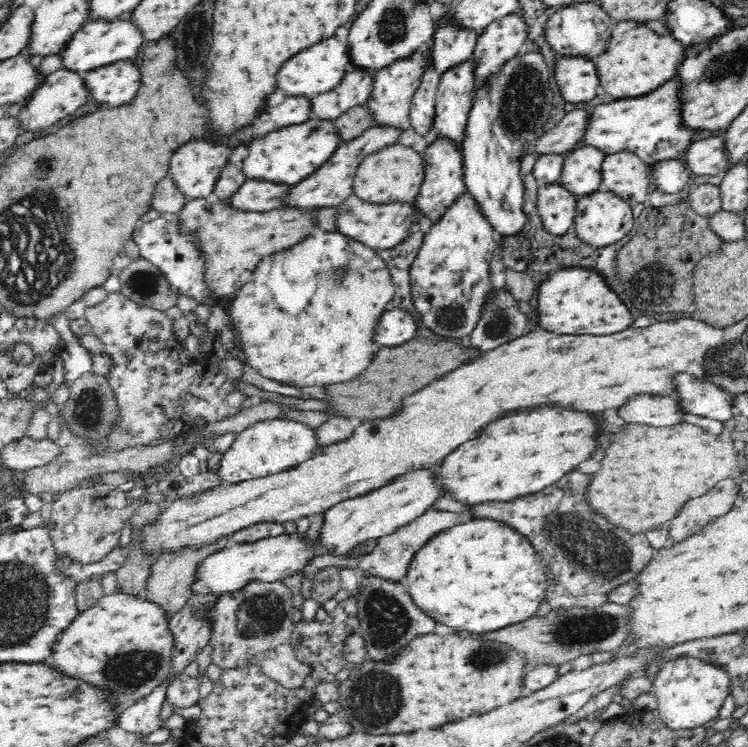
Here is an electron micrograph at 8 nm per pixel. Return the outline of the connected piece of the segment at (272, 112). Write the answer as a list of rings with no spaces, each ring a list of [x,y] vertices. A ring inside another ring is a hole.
[[[290,96],[278,108],[268,108],[268,112],[260,114],[262,121],[268,121],[268,118],[272,118],[272,120],[276,118],[282,126],[303,124],[313,119],[312,103],[306,96]]]

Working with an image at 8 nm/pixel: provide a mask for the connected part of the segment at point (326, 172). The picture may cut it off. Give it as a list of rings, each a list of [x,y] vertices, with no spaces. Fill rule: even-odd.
[[[376,125],[367,128],[360,136],[343,141],[332,158],[328,159],[328,162],[324,163],[323,166],[320,166],[319,170],[308,176],[306,180],[292,185],[292,192],[288,194],[286,201],[288,201],[288,204],[292,202],[290,207],[302,207],[302,209],[337,207],[338,204],[342,204],[344,200],[353,195],[356,170],[358,170],[360,163],[364,162],[364,158],[391,144],[398,143],[403,131],[402,127],[394,125]]]

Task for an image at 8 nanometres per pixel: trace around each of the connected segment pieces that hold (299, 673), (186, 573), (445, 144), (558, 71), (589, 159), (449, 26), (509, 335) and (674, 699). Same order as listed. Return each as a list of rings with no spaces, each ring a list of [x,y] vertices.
[[[254,579],[242,585],[234,592],[228,592],[219,599],[217,606],[208,612],[212,619],[210,643],[213,646],[211,660],[220,668],[237,667],[247,663],[260,663],[264,674],[272,680],[279,682],[286,688],[298,688],[308,676],[310,668],[295,658],[291,645],[291,634],[294,630],[294,598],[290,588],[282,581],[267,583]]]
[[[222,537],[212,541],[211,543],[204,543],[199,547],[192,547],[186,545],[185,547],[176,547],[175,549],[162,549],[156,556],[154,564],[151,566],[151,572],[147,580],[147,588],[145,596],[147,600],[157,602],[167,608],[168,616],[172,616],[176,611],[179,611],[186,602],[194,596],[192,584],[196,580],[198,568],[204,560],[214,552],[220,552],[226,548],[228,543],[227,537]]]
[[[448,135],[433,136],[428,140],[422,153],[426,176],[414,201],[420,209],[421,216],[436,222],[454,204],[454,201],[467,191],[466,182],[464,182],[464,155],[461,145],[454,139],[450,139]]]
[[[582,56],[560,57],[555,67],[556,81],[568,102],[583,103],[592,100],[600,88],[598,66]]]
[[[586,144],[568,152],[559,182],[578,197],[600,191],[602,164],[607,155],[602,149]]]
[[[446,8],[436,18],[433,28],[433,71],[442,74],[453,64],[474,56],[474,50],[480,33],[476,29],[470,29],[454,23],[449,16],[451,8]]]
[[[493,287],[485,296],[477,325],[469,334],[471,343],[484,352],[494,350],[501,344],[528,333],[528,320],[529,318],[526,312],[520,310],[520,300],[518,300],[518,297],[514,296],[514,293],[512,293],[508,287]]]
[[[682,655],[662,662],[654,674],[653,694],[658,700],[660,718],[671,729],[681,731],[703,726],[716,718],[730,692],[731,678],[728,671],[700,657]]]

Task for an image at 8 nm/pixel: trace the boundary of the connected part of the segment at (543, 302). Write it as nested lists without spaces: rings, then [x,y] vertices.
[[[564,268],[556,272],[552,278],[548,276],[539,284],[534,301],[538,307],[538,321],[542,329],[552,332],[588,332],[588,334],[608,334],[620,332],[634,322],[634,314],[624,304],[622,294],[614,291],[613,286],[598,269]]]

